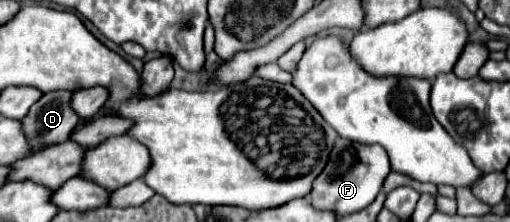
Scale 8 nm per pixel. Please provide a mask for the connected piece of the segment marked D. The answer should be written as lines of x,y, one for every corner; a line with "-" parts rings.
73,91
45,93
21,121
33,151
41,151
69,139
69,133
79,123
79,117
71,107
71,95

